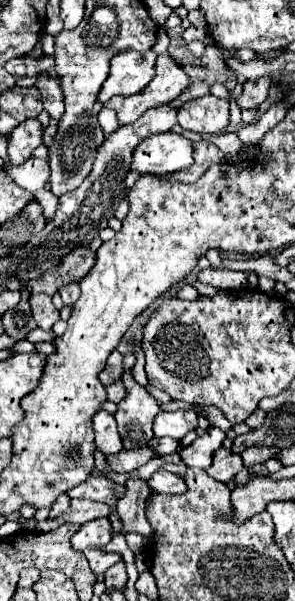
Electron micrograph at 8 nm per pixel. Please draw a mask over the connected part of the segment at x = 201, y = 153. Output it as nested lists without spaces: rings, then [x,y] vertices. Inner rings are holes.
[[[204,139],[200,143],[194,143],[194,165],[190,165],[184,171],[176,171],[176,175],[164,175],[164,179],[180,181],[180,183],[192,183],[192,181],[200,179],[208,171],[210,165],[222,163],[222,161],[224,161],[222,151],[214,143]]]

